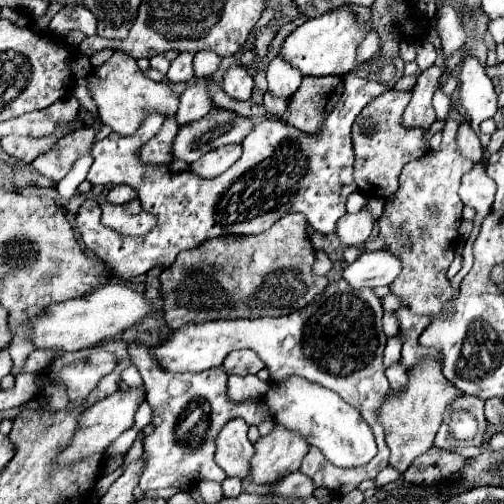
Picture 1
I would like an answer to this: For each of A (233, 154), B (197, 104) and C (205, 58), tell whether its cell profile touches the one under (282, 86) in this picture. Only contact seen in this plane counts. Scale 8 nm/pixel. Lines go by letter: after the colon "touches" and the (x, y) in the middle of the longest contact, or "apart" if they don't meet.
A: apart
B: apart
C: apart

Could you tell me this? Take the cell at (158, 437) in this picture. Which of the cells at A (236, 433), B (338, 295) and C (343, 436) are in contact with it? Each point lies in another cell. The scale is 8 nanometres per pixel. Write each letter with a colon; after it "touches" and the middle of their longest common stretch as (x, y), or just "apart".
A: touches (215, 442)
B: touches (178, 372)
C: touches (268, 407)

